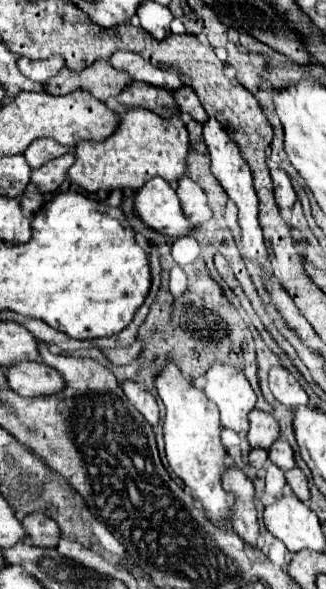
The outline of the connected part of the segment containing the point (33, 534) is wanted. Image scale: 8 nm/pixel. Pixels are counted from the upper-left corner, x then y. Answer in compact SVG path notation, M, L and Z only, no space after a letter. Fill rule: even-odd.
M33 512L23 518L23 528L27 534L27 540L33 546L45 546L45 548L57 548L57 542L61 538L59 526L47 518L43 512Z

